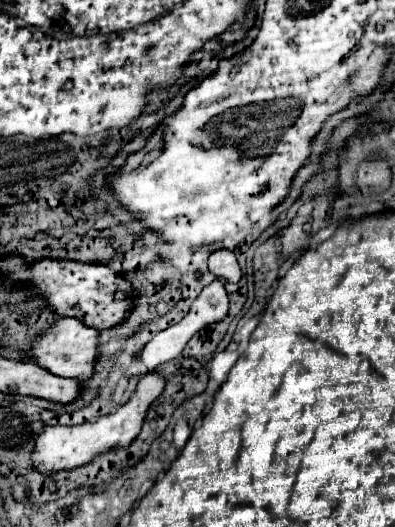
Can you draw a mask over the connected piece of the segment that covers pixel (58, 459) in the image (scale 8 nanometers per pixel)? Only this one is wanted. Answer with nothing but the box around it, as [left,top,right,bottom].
[34,374,164,472]

